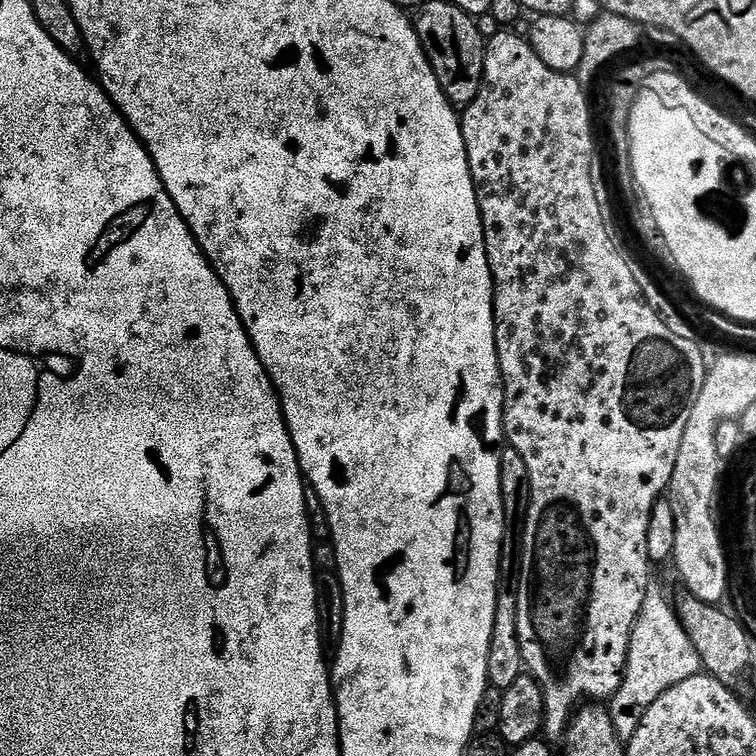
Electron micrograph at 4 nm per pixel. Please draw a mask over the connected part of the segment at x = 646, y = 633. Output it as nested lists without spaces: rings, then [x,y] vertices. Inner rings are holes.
[[[656,582],[649,583],[646,602],[642,602],[642,610],[630,634],[624,677],[618,691],[606,704],[620,740],[626,742],[634,738],[646,710],[650,710],[650,706],[654,706],[654,702],[670,690],[670,686],[678,686],[678,682],[686,682],[686,678],[701,675],[700,655],[690,640],[690,634],[686,634],[676,610],[677,605],[673,597],[672,600],[668,597],[667,590]]]

